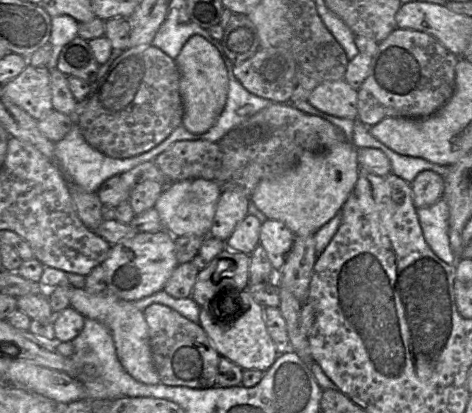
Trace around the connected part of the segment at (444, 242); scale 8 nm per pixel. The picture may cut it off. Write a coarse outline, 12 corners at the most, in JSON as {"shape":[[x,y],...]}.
{"shape":[[443,196],[416,208],[424,238],[448,264],[456,254],[449,241],[449,206]]}

